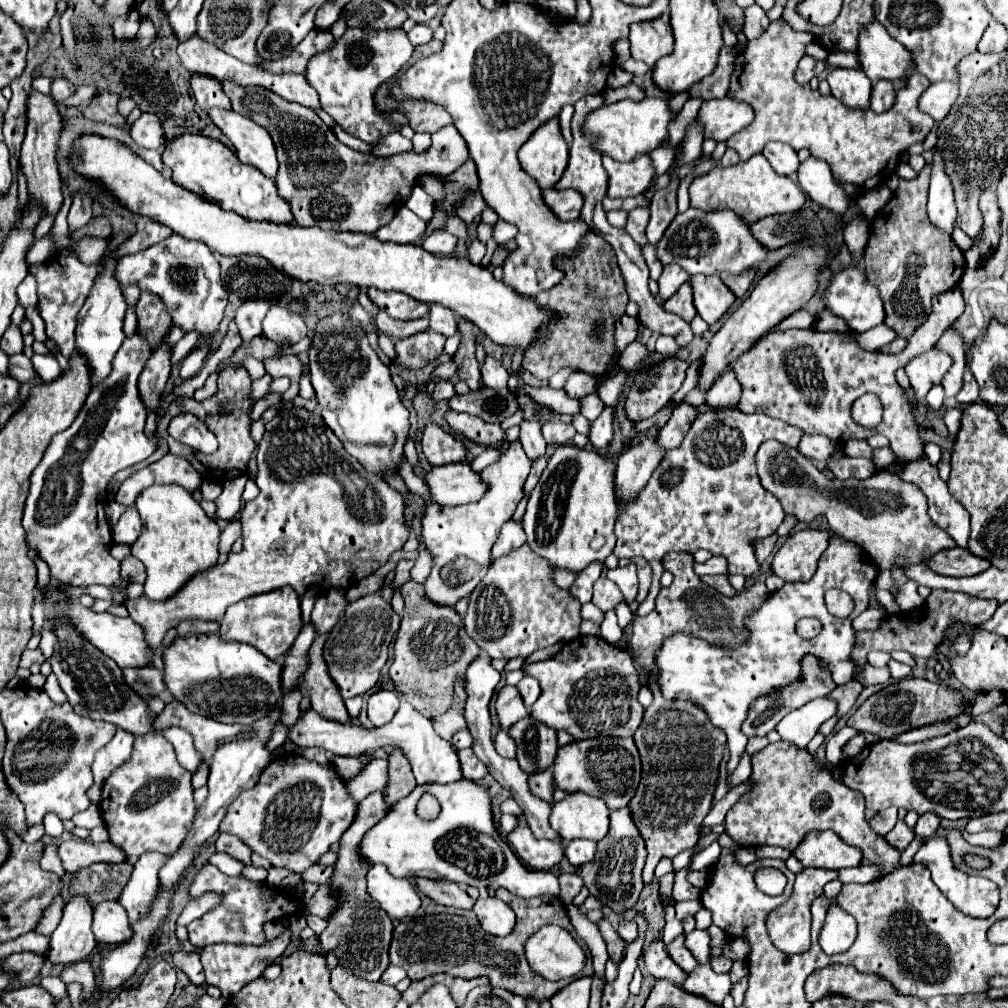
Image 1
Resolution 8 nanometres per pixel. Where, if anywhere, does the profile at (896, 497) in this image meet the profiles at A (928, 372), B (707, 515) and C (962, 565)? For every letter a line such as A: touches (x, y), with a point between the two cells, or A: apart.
A: apart
B: touches (758, 474)
C: touches (939, 551)

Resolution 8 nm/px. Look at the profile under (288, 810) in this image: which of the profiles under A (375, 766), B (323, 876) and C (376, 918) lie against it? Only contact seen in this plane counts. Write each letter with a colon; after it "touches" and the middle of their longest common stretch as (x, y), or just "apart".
A: touches (348, 794)
B: touches (310, 867)
C: touches (350, 822)

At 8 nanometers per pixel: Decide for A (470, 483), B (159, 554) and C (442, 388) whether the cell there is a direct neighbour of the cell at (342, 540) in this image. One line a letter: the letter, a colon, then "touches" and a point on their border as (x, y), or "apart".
A: apart
B: touches (180, 588)
C: apart

